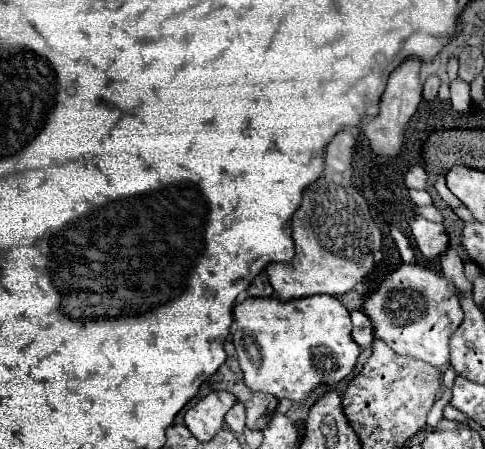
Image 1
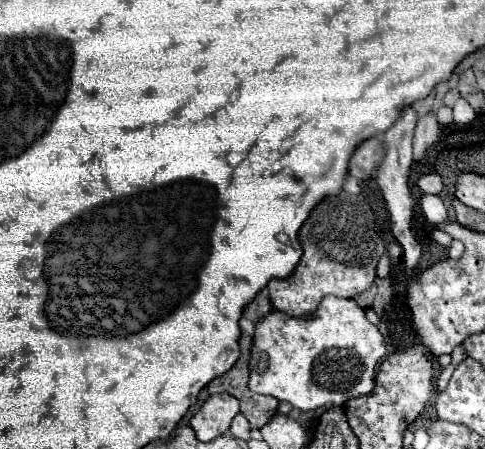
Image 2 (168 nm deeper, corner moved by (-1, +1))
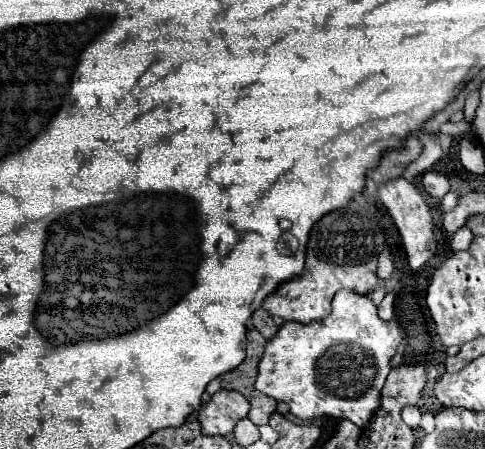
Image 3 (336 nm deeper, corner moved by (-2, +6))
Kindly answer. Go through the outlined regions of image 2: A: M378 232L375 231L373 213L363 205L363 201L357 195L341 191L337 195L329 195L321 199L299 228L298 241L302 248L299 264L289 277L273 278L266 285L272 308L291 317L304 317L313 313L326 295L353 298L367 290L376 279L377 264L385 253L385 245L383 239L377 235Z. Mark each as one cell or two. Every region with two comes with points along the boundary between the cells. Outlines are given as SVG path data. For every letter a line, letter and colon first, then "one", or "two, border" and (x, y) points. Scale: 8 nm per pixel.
A: one

